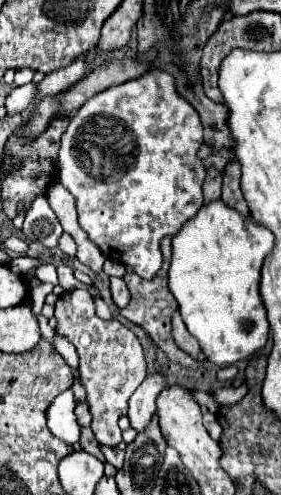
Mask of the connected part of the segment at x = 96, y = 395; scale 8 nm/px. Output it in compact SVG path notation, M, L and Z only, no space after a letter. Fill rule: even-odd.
M87 290L63 292L55 304L57 332L65 336L77 350L81 384L87 388L87 404L91 410L91 430L101 444L117 446L121 428L117 420L127 414L127 400L147 376L143 348L137 336L119 320L101 320L95 314L95 304Z

